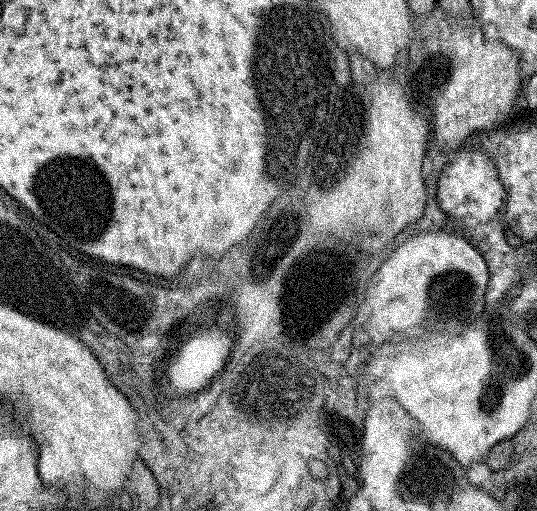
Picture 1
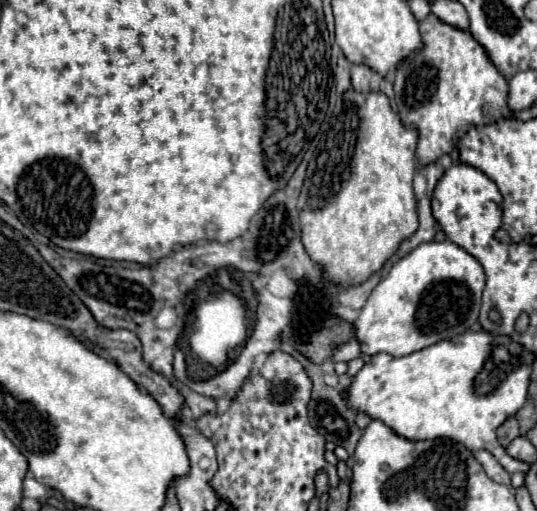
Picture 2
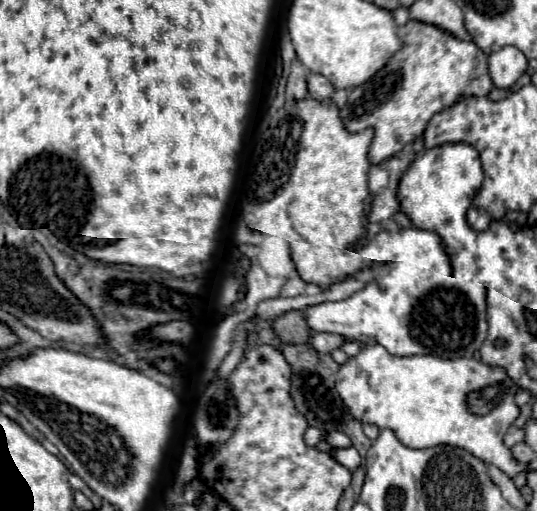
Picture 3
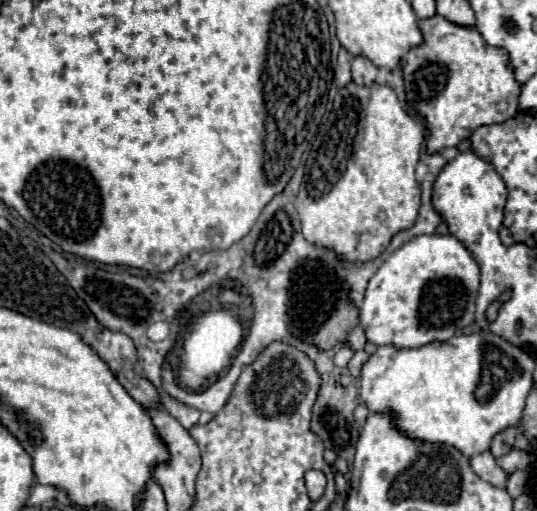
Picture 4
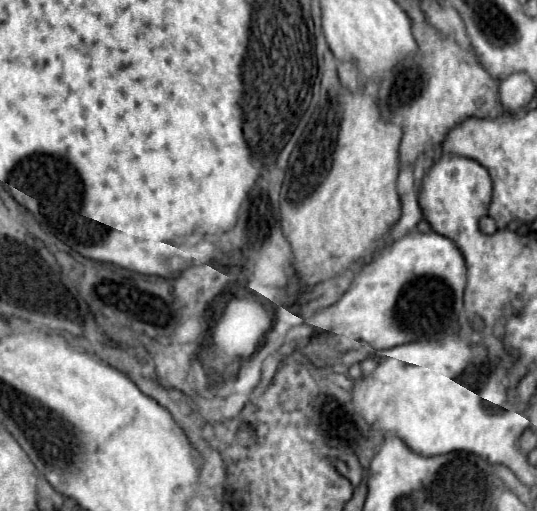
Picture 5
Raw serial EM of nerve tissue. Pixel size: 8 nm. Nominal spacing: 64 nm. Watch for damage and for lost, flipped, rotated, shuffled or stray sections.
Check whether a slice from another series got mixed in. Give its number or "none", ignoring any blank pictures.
none

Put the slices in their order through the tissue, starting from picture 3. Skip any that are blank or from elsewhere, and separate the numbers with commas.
3, 5, 2, 4, 1

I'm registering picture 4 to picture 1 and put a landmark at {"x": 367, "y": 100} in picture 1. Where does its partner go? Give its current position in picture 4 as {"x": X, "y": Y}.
{"x": 364, "y": 97}

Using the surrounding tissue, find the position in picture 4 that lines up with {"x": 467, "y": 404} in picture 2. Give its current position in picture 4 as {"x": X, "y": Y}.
{"x": 465, "y": 411}

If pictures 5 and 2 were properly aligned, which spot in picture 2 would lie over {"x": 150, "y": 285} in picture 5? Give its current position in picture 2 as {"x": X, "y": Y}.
{"x": 130, "y": 271}

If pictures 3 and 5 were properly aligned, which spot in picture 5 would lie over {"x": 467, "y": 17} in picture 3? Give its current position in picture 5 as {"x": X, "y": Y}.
{"x": 477, "y": 44}

